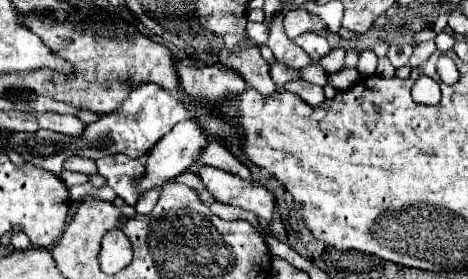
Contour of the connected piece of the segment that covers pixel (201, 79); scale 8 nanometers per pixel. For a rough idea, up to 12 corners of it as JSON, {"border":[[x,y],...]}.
{"border":[[182,65],[178,75],[192,101],[242,93],[234,69]]}

